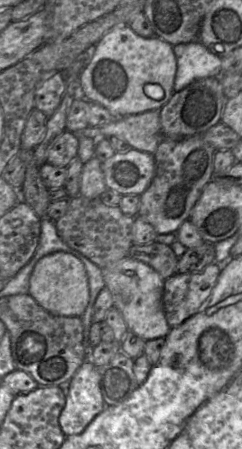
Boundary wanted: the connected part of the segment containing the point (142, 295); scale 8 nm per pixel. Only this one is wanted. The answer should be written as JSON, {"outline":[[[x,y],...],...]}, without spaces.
{"outline":[[[127,256],[102,269],[105,286],[113,296],[113,304],[125,320],[128,330],[144,341],[165,338],[169,326],[163,308],[164,282],[160,274],[146,263]]]}

